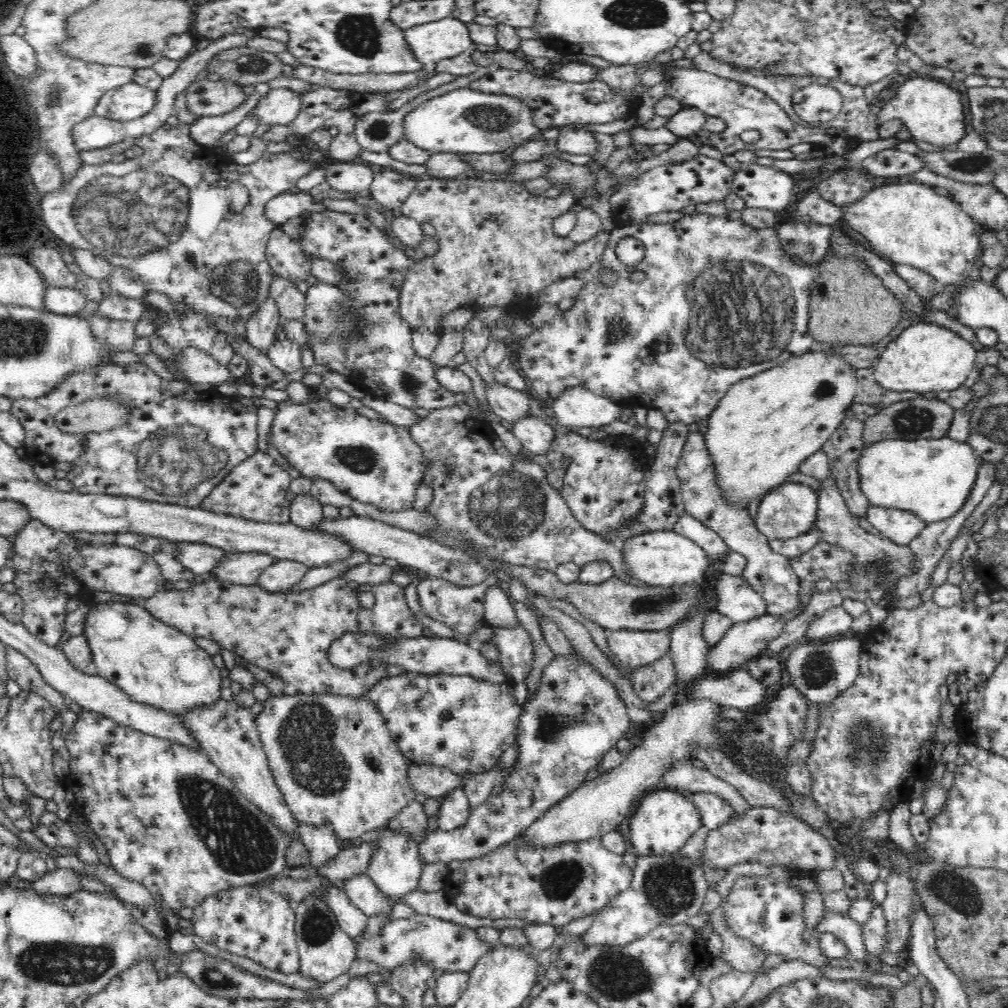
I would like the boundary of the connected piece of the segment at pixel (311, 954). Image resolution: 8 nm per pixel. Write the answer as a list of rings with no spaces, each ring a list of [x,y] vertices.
[[[308,893],[308,896],[295,903],[294,929],[302,975],[323,984],[348,973],[350,964],[354,961],[354,939],[341,928],[334,911],[321,895]]]

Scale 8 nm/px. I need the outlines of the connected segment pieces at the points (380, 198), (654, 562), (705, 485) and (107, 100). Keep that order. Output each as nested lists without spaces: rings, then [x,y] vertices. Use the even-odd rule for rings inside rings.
[[[376,168],[370,189],[371,198],[388,210],[402,207],[417,185],[417,178],[389,169]]]
[[[648,530],[634,534],[626,543],[620,544],[633,576],[645,580],[646,584],[655,587],[670,588],[700,584],[712,563],[711,558],[700,544],[672,530]]]
[[[691,432],[676,464],[676,474],[680,479],[680,496],[685,510],[698,517],[702,524],[715,530],[730,551],[739,552],[744,556],[746,564],[741,577],[764,599],[766,612],[775,616],[786,612],[798,612],[803,615],[804,603],[798,595],[799,580],[794,576],[794,571],[790,570],[790,563],[786,562],[787,557],[772,550],[768,543],[769,538],[758,530],[750,516],[745,498],[733,498],[725,494],[709,452],[704,432]]]
[[[129,82],[105,92],[95,108],[95,114],[112,120],[134,120],[146,114],[156,100],[156,91]]]

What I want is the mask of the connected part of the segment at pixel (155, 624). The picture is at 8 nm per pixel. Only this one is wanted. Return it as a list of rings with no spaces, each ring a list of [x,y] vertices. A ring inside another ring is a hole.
[[[114,601],[100,603],[88,613],[85,633],[92,646],[98,675],[120,688],[134,703],[152,706],[182,718],[201,709],[202,712],[212,710],[219,703],[223,679],[210,654],[199,648],[190,636],[154,618],[144,606]]]

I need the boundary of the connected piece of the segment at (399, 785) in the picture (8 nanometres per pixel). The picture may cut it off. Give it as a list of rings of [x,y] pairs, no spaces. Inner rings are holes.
[[[289,691],[284,695],[270,696],[263,705],[264,710],[262,710],[260,714],[255,715],[254,730],[258,731],[258,740],[260,745],[262,745],[262,751],[266,753],[266,760],[272,777],[275,779],[275,784],[280,788],[285,801],[289,804],[294,816],[297,817],[297,820],[301,824],[306,824],[306,826],[314,828],[322,826],[330,827],[330,831],[334,833],[334,836],[336,836],[342,844],[346,845],[365,832],[370,832],[380,827],[387,827],[388,822],[390,822],[394,816],[397,816],[405,806],[408,806],[409,802],[415,800],[417,793],[414,791],[414,785],[410,783],[409,772],[409,766],[412,761],[402,754],[402,751],[394,740],[393,733],[389,729],[390,726],[386,723],[386,718],[378,711],[378,706],[374,705],[368,697],[298,695],[297,693]]]

